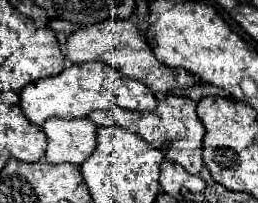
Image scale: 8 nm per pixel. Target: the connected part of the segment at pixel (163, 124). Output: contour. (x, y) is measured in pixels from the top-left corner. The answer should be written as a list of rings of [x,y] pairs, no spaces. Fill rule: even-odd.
[[[168,95],[166,99],[158,101],[156,109],[150,113],[138,113],[138,111],[126,111],[126,109],[106,109],[106,111],[92,111],[88,115],[96,125],[106,125],[106,121],[114,121],[120,127],[126,127],[128,131],[140,135],[144,141],[148,141],[154,149],[160,149],[166,159],[182,165],[188,173],[198,173],[204,165],[202,161],[202,137],[204,137],[204,125],[200,123],[196,115],[196,101],[186,97]]]

